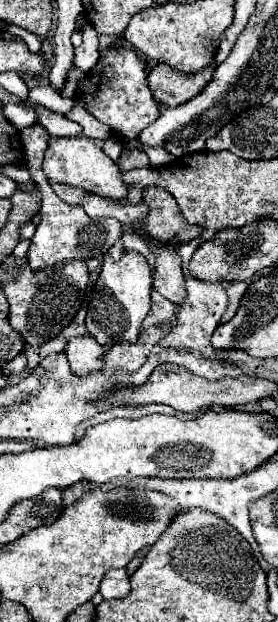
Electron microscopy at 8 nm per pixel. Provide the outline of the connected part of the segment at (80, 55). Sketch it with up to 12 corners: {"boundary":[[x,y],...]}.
{"boundary":[[84,28],[74,66],[90,72],[100,58],[98,32]]}

